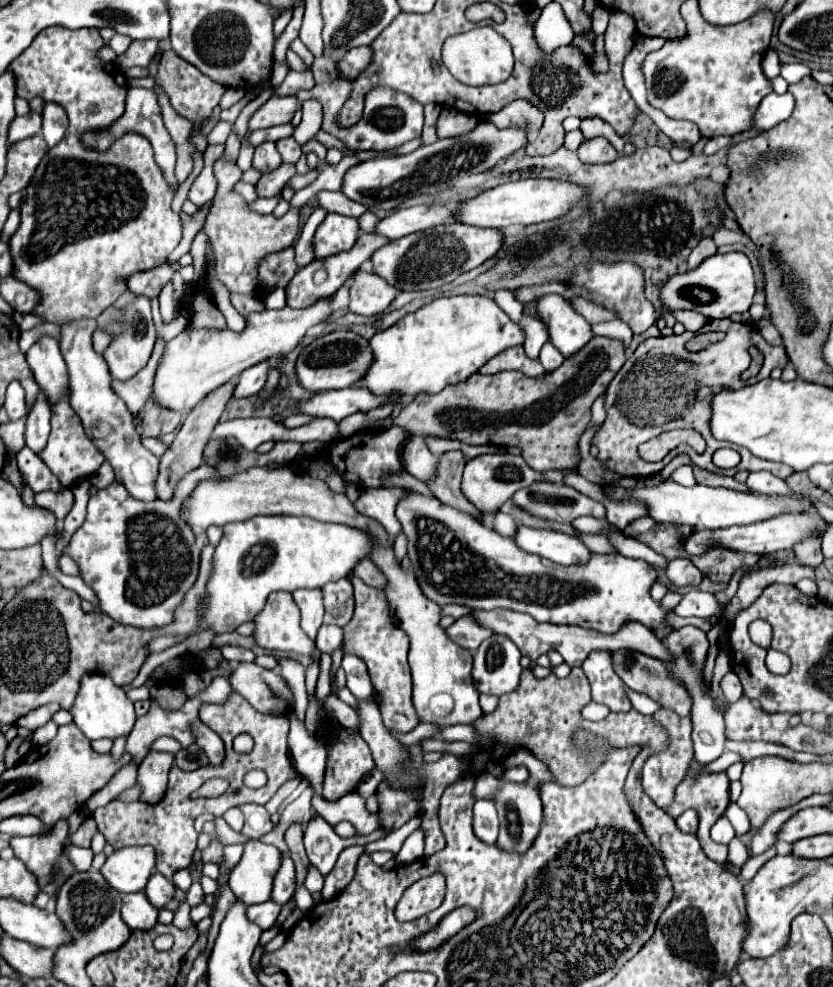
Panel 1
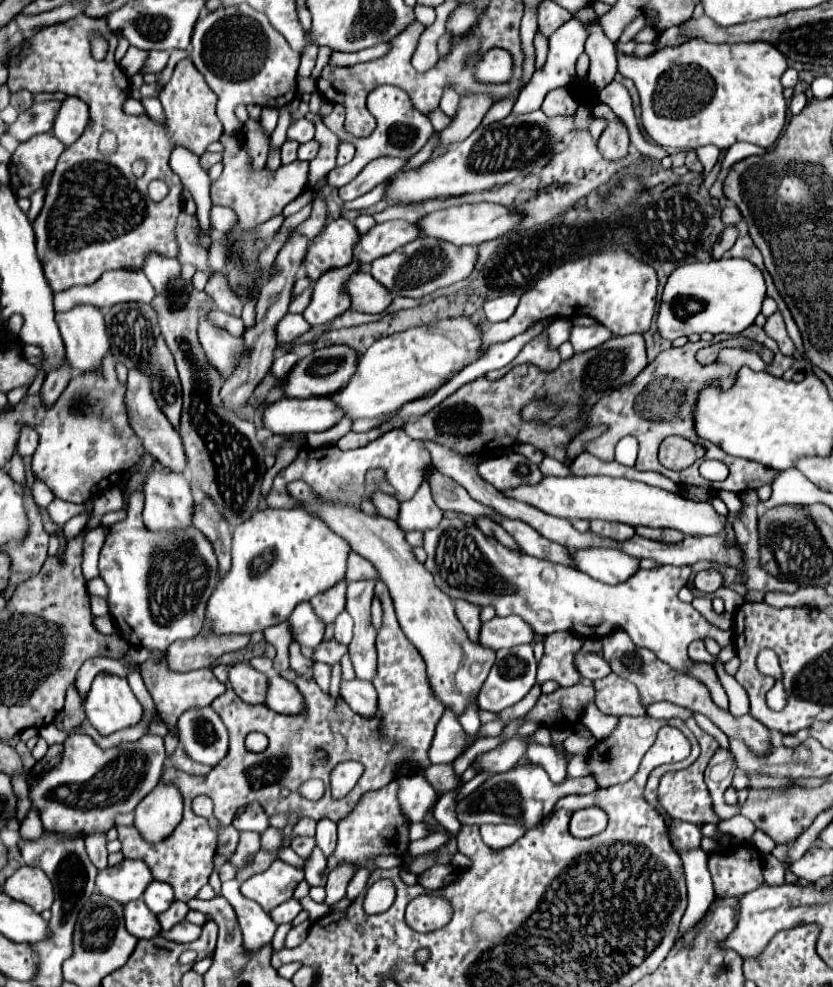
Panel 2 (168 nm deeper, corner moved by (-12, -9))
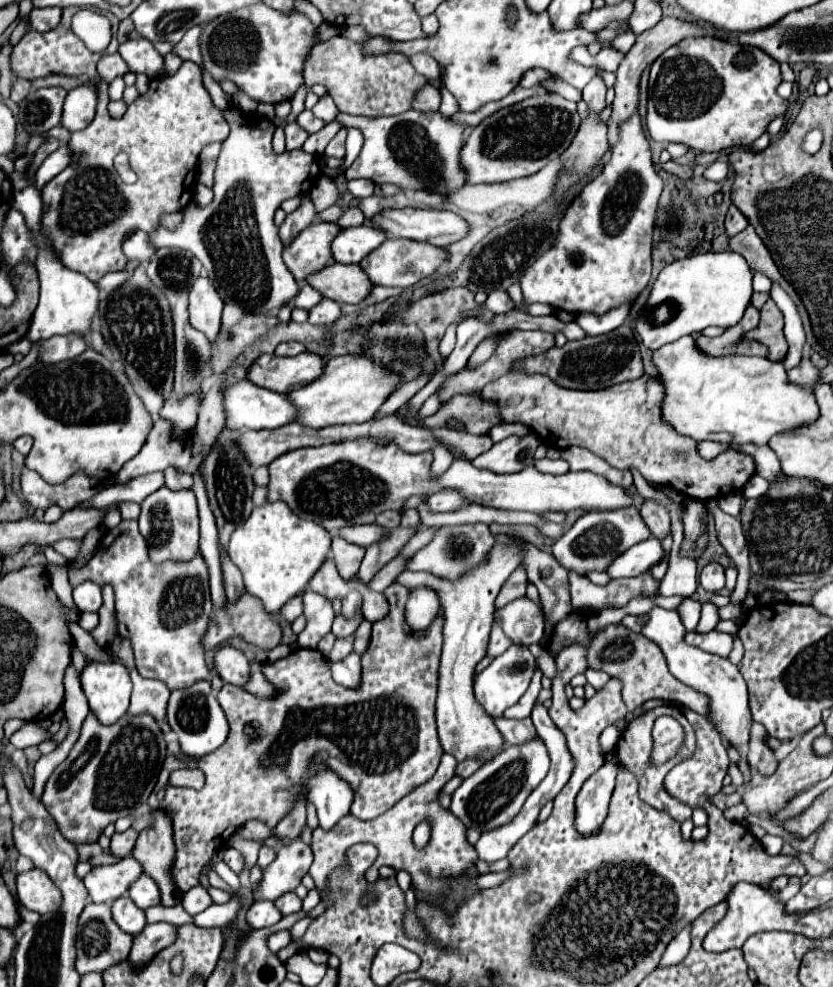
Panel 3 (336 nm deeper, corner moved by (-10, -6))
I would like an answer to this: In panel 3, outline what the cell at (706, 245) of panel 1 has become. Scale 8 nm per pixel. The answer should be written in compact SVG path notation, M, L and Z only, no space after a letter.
M729 207L727 211L727 217L725 217L725 231L727 231L727 237L733 237L737 233L741 233L745 227L747 227L747 219L745 215L741 215L741 211L737 211L737 207Z

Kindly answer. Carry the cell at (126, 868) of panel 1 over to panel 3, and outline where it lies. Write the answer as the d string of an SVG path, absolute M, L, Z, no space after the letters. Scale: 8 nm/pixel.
M127 855L125 859L113 863L113 865L97 865L93 867L83 883L89 891L91 901L95 903L113 903L121 895L129 891L129 887L139 879L143 873L141 863L133 857Z

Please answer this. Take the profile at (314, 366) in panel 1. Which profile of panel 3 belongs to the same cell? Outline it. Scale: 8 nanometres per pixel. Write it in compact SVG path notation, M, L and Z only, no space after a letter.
M303 351L295 357L261 355L249 369L249 381L277 393L289 393L317 379L325 367L327 361L319 353L309 351Z

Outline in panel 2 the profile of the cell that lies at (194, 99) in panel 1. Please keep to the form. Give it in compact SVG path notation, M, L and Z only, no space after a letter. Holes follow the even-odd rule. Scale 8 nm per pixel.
M79 14L35 32L31 42L33 46L27 50L27 58L19 66L9 66L9 90L17 92L27 88L33 94L59 90L67 96L81 98L91 110L91 120L81 138L63 150L47 186L45 206L33 222L37 254L53 292L93 284L107 270L139 270L149 252L175 258L179 248L173 230L183 208L183 198L181 180L171 170L169 156L175 146L185 146L201 156L211 142L219 140L223 126L215 114L215 92L203 82L203 75L187 57L176 65L171 80L159 92L165 112L163 124L151 120L147 114L127 116L123 102L129 96L129 80L113 58L117 34L111 34L105 18ZM91 30L105 32L111 44L111 52L101 62L91 56L87 38ZM107 130L115 132L119 142L117 152L111 156L103 156L97 150L97 142ZM135 160L147 164L143 178L135 178L131 172ZM155 178L169 186L169 194L161 202L153 202L147 196L147 184Z

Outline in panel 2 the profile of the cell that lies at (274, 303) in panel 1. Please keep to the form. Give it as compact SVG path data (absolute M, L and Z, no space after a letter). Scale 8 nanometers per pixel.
M307 288L301 296L297 296L297 298L291 302L289 312L297 312L297 314L301 314L301 312L309 306L309 302L311 302L311 288Z

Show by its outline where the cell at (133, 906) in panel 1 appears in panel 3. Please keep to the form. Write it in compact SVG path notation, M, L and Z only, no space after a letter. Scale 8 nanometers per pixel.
M123 895L119 897L115 903L113 903L113 919L115 923L129 935L139 935L141 929L147 925L147 919L145 919L145 911L139 909L129 895Z

